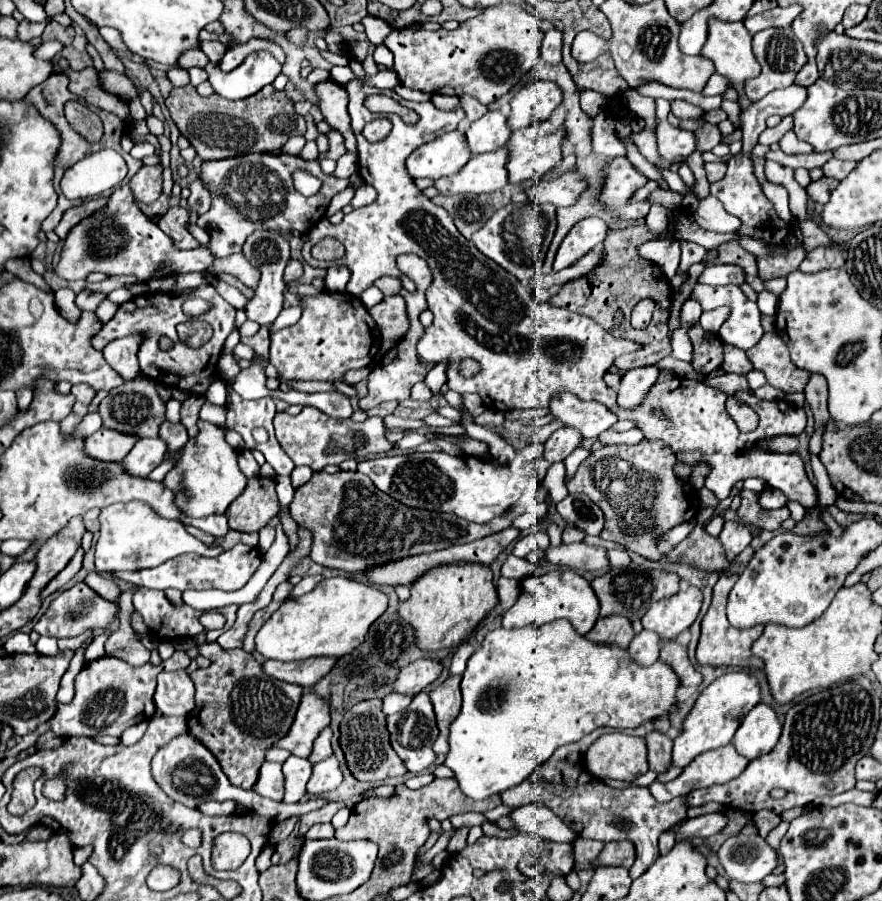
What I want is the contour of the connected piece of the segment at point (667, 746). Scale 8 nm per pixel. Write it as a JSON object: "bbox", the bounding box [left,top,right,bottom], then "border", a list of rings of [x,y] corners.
{"bbox":[646,731,672,775],"border":[[[652,731],[650,735],[646,735],[646,743],[648,743],[648,765],[650,765],[650,769],[654,769],[658,775],[666,773],[670,769],[672,741],[666,735]]]}

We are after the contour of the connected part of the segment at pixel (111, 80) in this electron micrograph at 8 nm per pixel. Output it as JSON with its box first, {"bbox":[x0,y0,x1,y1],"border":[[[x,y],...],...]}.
{"bbox":[100,71,136,97],"border":[[[104,71],[100,73],[100,79],[102,79],[102,85],[106,91],[118,95],[118,97],[136,97],[136,87],[132,83],[132,79],[128,79],[126,75],[120,75],[120,73],[114,73],[114,71]]]}

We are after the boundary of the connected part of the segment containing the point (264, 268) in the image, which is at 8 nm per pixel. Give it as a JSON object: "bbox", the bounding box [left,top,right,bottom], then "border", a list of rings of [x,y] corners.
{"bbox":[242,231,290,325],"border":[[[258,231],[258,233],[252,233],[246,239],[246,243],[242,247],[242,253],[262,273],[262,283],[260,283],[260,287],[256,287],[254,297],[248,301],[246,315],[248,315],[250,321],[256,321],[258,325],[272,325],[276,317],[278,317],[280,309],[282,309],[282,291],[286,287],[282,275],[284,275],[284,267],[286,267],[286,263],[290,259],[290,245],[288,245],[288,241],[280,233]]]}

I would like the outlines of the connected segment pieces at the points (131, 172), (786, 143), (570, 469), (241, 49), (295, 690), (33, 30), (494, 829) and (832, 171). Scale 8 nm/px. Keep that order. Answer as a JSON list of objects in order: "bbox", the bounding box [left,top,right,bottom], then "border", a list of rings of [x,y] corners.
[{"bbox":[121,153,143,186],"border":[[[129,153],[123,154],[123,158],[125,159],[128,166],[128,174],[124,178],[124,181],[121,182],[121,186],[127,185],[130,179],[136,174],[136,171],[143,166],[141,160],[134,159]]]},{"bbox":[780,131,812,155],"border":[[[788,131],[782,139],[780,139],[780,149],[786,155],[798,155],[798,153],[812,153],[812,145],[798,141],[798,137],[794,135],[794,131]]]},{"bbox":[564,447,590,475],"border":[[[578,447],[564,463],[566,463],[566,475],[572,475],[576,469],[578,469],[578,465],[586,459],[590,455],[590,449],[584,449],[584,447]]]},{"bbox":[218,37,284,71],"border":[[[254,37],[254,39],[250,39],[250,41],[246,41],[246,43],[240,43],[240,45],[236,45],[236,47],[232,47],[232,49],[228,49],[226,53],[224,53],[224,57],[220,59],[220,63],[218,63],[218,67],[222,69],[222,71],[230,71],[230,69],[236,69],[250,53],[254,53],[254,51],[260,51],[260,49],[264,49],[264,51],[272,51],[274,55],[276,55],[276,59],[280,61],[280,63],[284,63],[284,49],[276,43],[276,41],[272,41],[272,39],[258,39],[258,37]]]},{"bbox":[173,639,302,791],"border":[[[175,639],[173,644],[184,651],[197,646],[200,655],[212,661],[208,669],[196,669],[190,675],[196,685],[196,707],[188,713],[188,729],[214,753],[228,781],[250,791],[266,751],[288,733],[300,705],[302,687],[266,675],[262,663],[244,649],[224,651],[218,643],[197,645],[192,639]]]},{"bbox":[18,19,46,39],"border":[[[24,19],[24,21],[18,25],[18,39],[34,39],[34,37],[42,35],[44,27],[46,27],[46,21],[42,21],[42,23],[32,23],[32,21],[26,21],[26,19]]]},{"bbox":[482,823,516,837],"border":[[[484,823],[482,831],[484,831],[484,835],[494,835],[494,837],[512,837],[512,835],[516,835],[516,831],[512,831],[512,829],[504,831],[496,823]]]},{"bbox":[822,159,858,179],"border":[[[830,159],[822,169],[824,169],[824,175],[828,177],[838,177],[838,179],[844,179],[858,163],[854,161],[842,161],[842,159]]]}]

